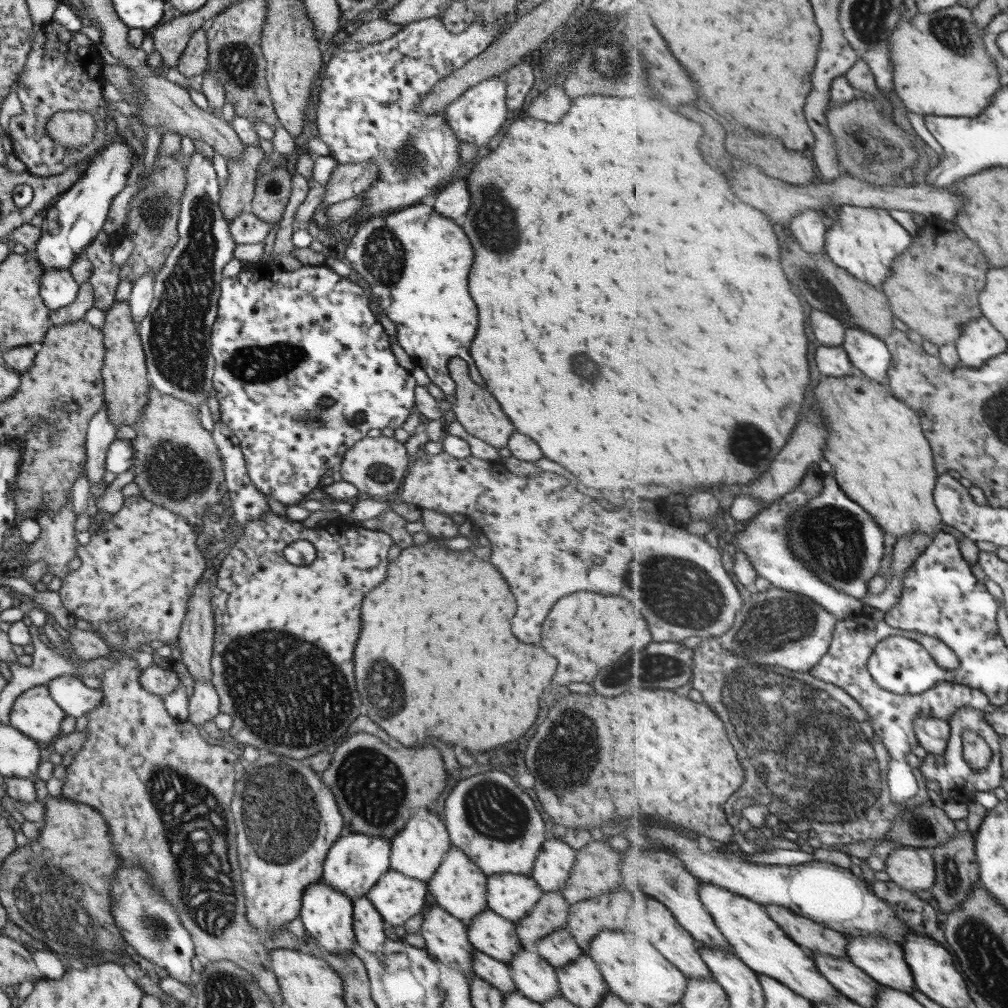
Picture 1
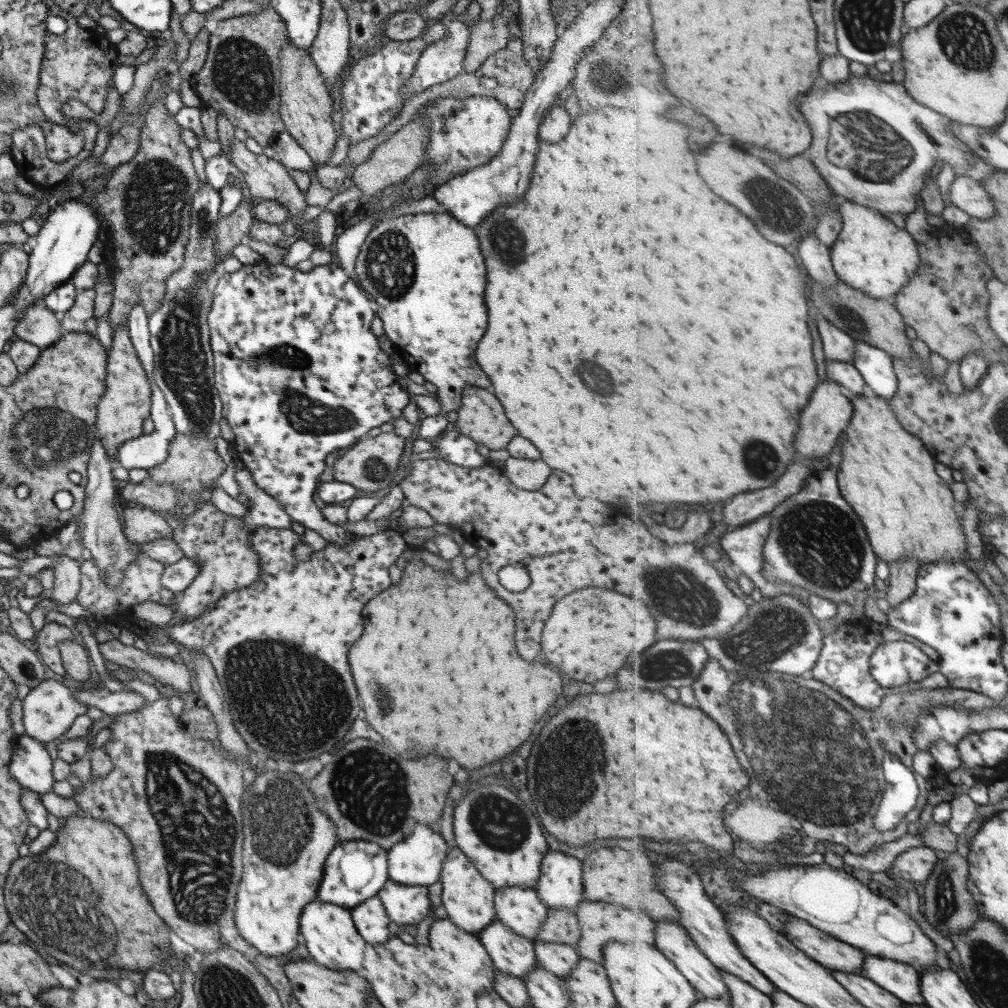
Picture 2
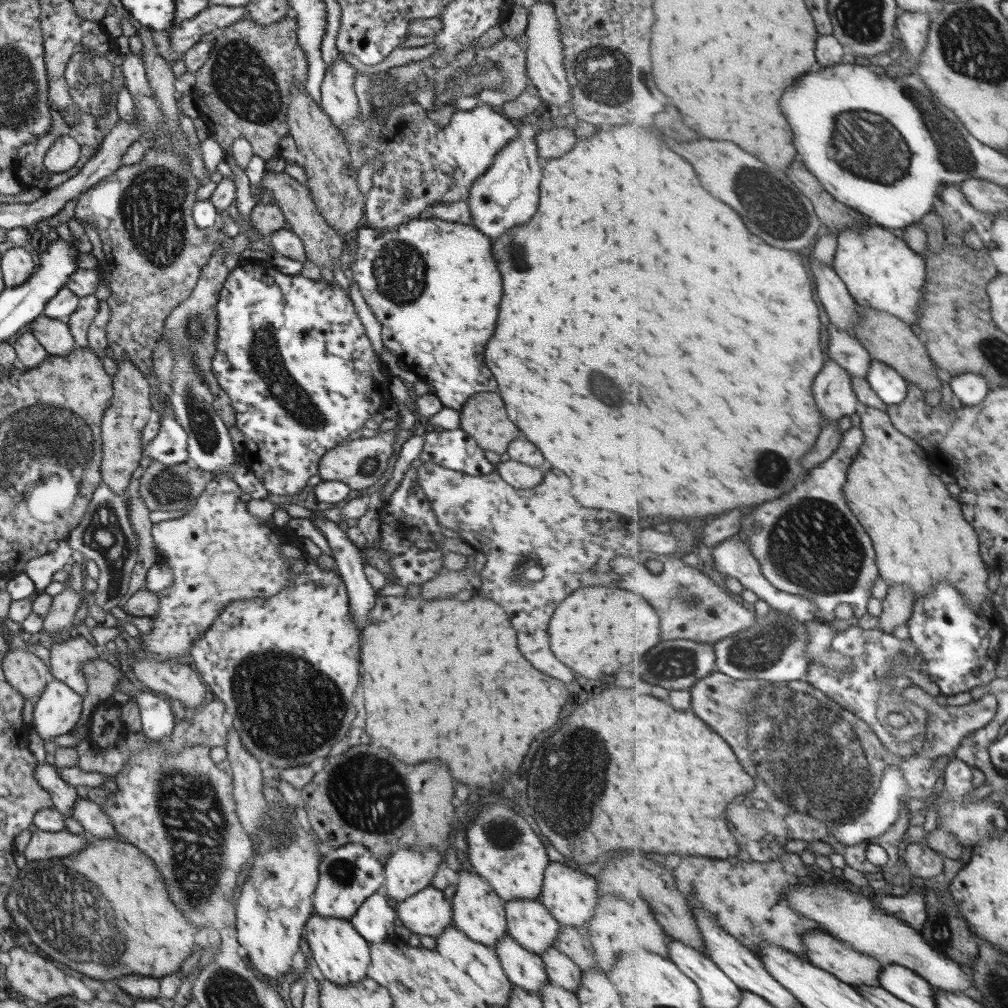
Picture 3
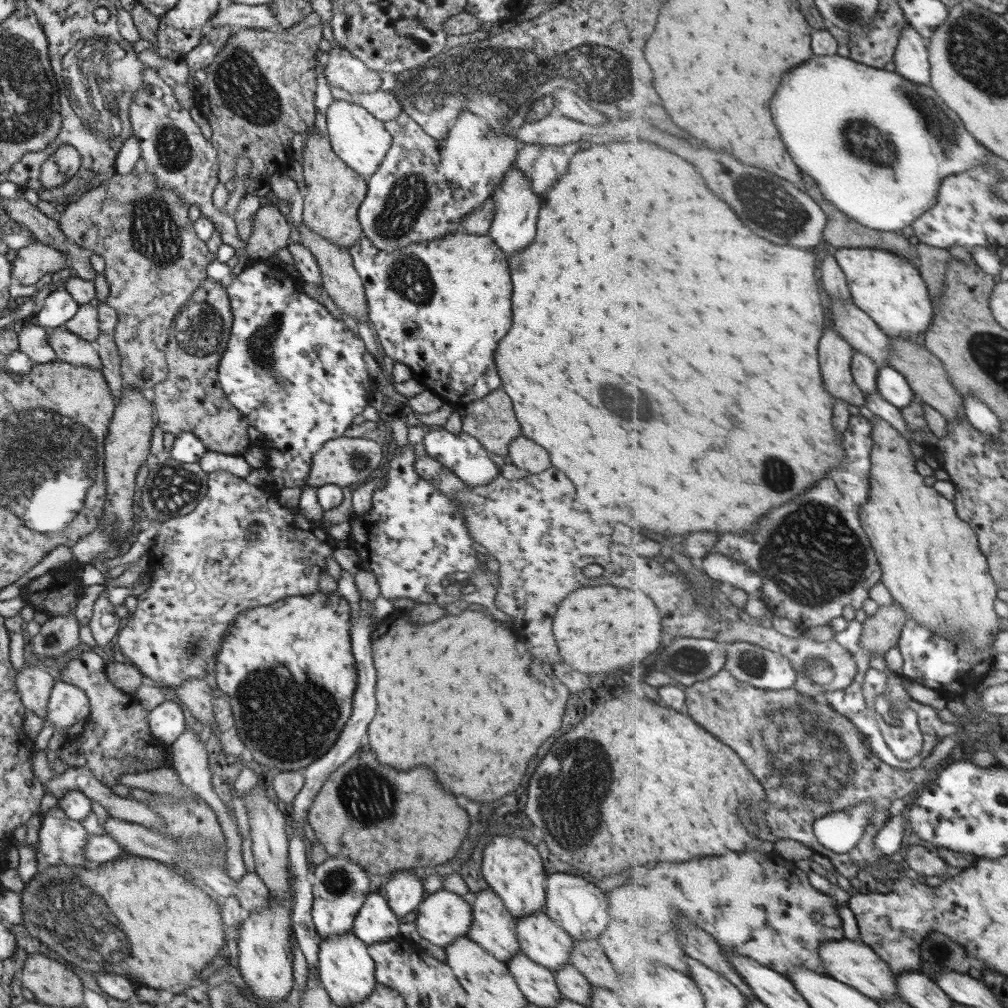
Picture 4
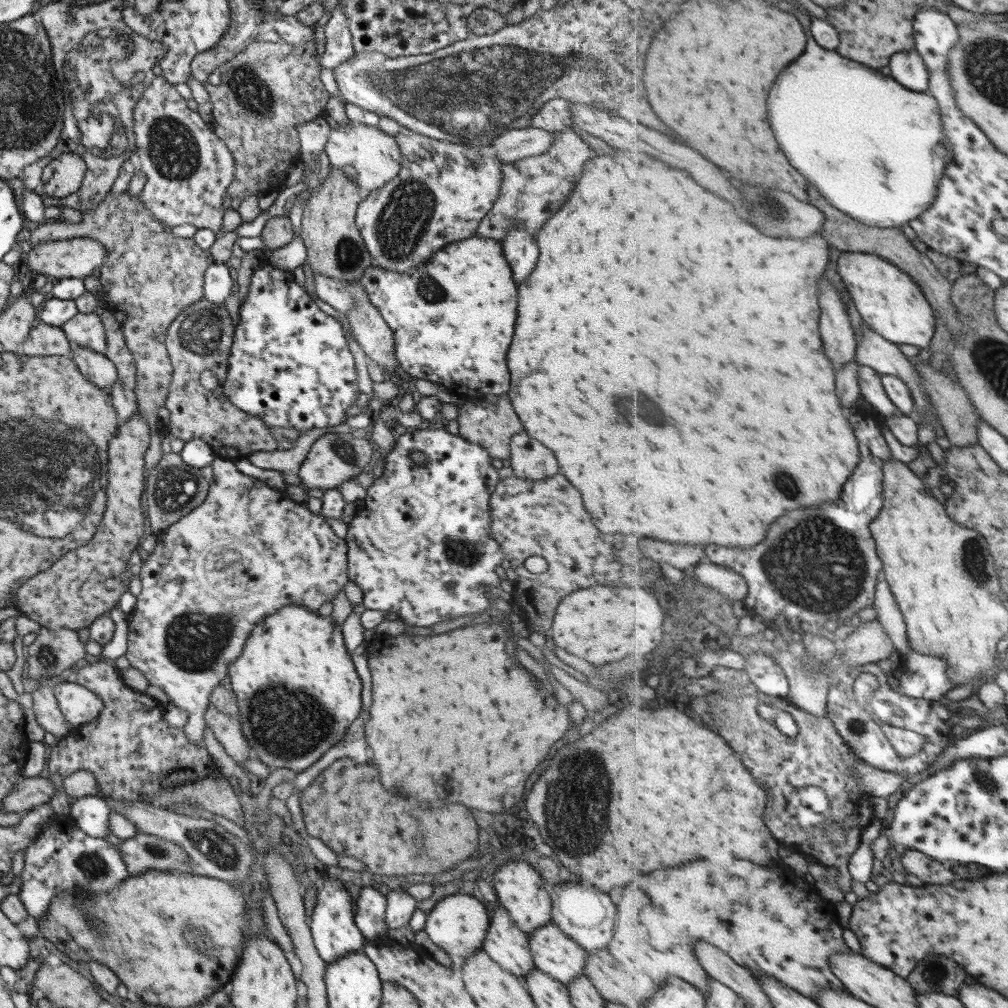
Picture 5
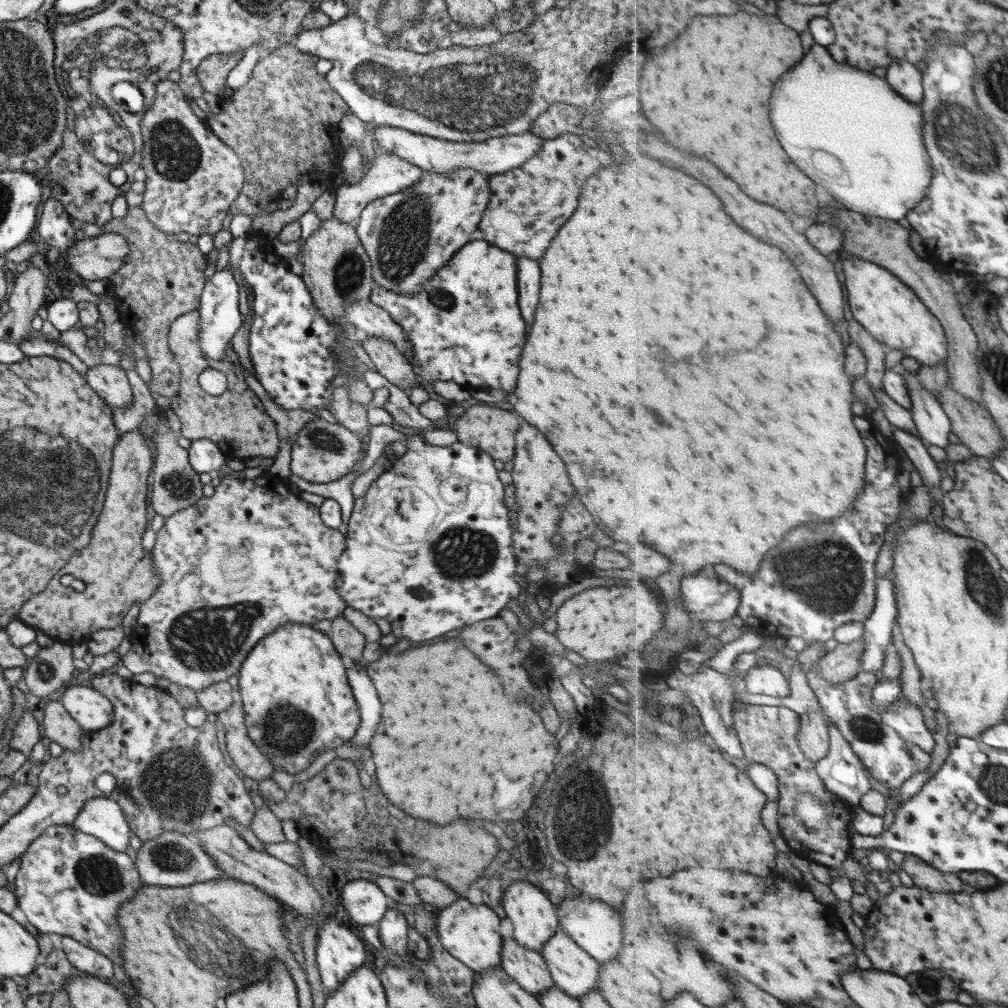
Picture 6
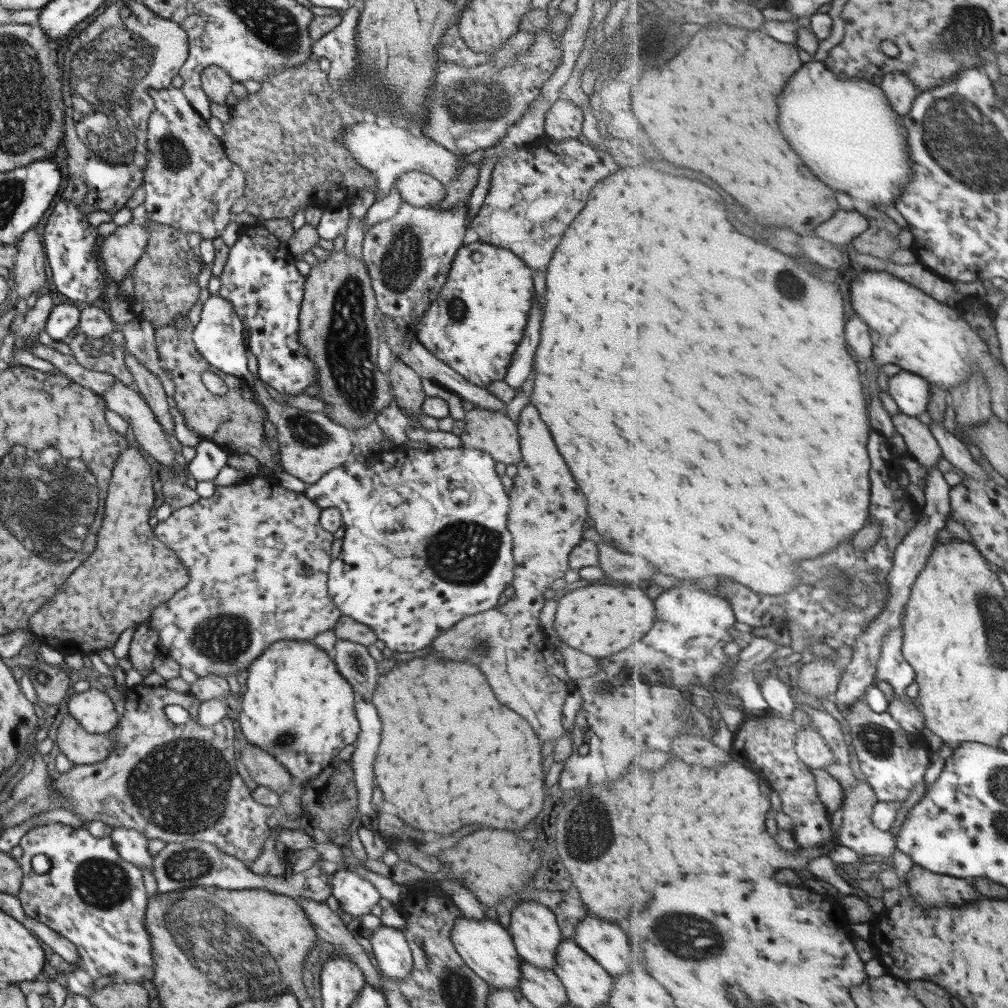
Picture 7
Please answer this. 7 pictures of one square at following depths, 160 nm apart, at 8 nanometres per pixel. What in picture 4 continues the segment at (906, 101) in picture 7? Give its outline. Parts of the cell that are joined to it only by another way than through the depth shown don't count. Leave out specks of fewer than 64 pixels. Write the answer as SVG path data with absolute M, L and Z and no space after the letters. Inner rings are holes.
M907 25L894 58L897 74L907 80L929 86L932 82L930 53L927 40L913 26Z

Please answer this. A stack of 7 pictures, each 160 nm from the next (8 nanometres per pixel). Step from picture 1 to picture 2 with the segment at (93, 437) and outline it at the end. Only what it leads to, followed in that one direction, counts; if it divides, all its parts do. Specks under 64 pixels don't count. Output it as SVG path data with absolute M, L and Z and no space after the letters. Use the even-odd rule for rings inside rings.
M96 434L88 456L87 468L84 472L84 499L81 512L78 514L76 535L80 544L83 544L91 554L93 564L97 565L99 576L103 578L103 584L109 586L109 588L117 588L119 582L123 580L123 574L125 574L123 570L131 562L135 562L135 558L139 554L145 554L151 560L165 565L177 562L183 557L183 554L179 547L175 546L175 542L167 538L158 538L149 543L141 543L141 545L129 543L126 540L119 513L121 507L115 506L115 501L119 499L119 485L111 475L111 464L110 458Z

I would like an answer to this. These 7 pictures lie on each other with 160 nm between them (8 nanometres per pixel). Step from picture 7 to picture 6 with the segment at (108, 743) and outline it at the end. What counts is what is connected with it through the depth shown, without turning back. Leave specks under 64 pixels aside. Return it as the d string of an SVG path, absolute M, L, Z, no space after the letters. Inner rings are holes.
M46 700L42 707L41 724L47 742L56 742L70 751L80 751L86 732L67 714L60 701Z

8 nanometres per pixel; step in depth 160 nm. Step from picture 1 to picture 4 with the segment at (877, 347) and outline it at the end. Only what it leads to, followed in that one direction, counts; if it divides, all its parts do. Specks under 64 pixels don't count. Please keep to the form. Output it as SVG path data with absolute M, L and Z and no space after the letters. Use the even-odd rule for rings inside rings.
M893 366L881 367L877 377L878 392L897 408L913 404L915 392L902 371Z

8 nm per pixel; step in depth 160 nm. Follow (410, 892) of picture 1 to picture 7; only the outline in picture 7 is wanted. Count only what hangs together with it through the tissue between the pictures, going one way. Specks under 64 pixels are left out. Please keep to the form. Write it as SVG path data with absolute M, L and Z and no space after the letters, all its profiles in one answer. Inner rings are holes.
M461 915L454 920L451 927L450 941L461 960L491 988L518 990L520 957L516 953L508 930L496 920L488 917L476 920Z

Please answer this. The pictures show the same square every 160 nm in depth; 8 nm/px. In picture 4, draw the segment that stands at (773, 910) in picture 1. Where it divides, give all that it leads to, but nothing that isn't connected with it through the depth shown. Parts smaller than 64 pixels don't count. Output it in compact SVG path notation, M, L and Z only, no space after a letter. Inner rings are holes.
M859 938L825 941L820 948L820 953L826 967L826 974L831 977L854 986L877 1002L902 1000L901 991L898 990L897 974L890 967L890 963L878 951L873 950L873 947L859 943Z

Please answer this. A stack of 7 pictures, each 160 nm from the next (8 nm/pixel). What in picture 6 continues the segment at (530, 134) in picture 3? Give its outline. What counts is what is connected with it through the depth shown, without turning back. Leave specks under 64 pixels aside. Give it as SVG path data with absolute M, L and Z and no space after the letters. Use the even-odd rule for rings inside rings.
M517 258L517 292L519 292L519 310L529 328L533 318L533 308L537 304L539 290L539 268L535 260Z

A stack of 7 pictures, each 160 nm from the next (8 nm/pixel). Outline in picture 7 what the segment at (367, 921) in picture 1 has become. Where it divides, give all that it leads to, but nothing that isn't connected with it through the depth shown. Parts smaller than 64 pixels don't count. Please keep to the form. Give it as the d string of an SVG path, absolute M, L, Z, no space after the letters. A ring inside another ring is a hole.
M338 868L329 880L332 885L330 894L347 917L369 914L371 908L378 904L380 896L377 889L352 870Z

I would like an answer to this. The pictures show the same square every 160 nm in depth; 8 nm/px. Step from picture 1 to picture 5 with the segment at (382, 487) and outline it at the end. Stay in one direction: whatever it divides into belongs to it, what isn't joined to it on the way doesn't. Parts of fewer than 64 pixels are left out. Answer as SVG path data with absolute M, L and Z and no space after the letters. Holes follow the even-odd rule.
M324 433L309 447L303 462L300 462L297 475L305 488L319 488L322 491L335 489L350 478L364 472L371 462L373 446L367 437L352 437L350 433Z

